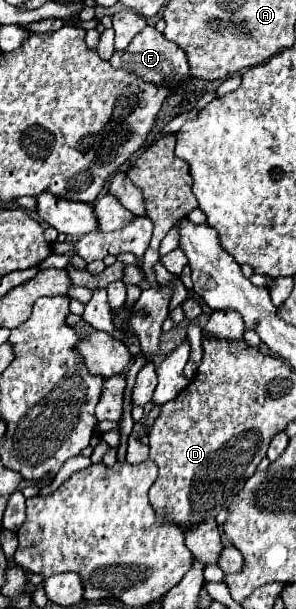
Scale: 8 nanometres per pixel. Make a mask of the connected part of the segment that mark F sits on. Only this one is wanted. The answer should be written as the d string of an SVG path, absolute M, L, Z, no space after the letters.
M145 27L141 33L135 35L135 39L127 45L123 51L115 51L111 57L111 65L123 71L133 71L139 79L145 83L155 83L157 87L167 87L171 93L175 91L187 91L191 87L191 81L195 79L191 75L191 65L187 63L187 57L183 57L183 51L175 47L175 43L167 41L163 33L159 33L155 27Z

